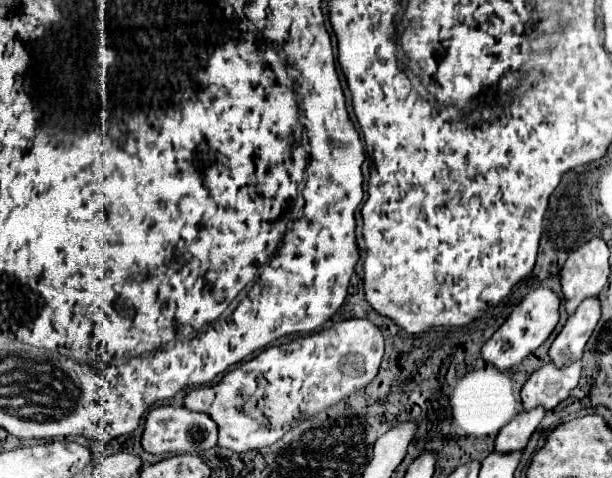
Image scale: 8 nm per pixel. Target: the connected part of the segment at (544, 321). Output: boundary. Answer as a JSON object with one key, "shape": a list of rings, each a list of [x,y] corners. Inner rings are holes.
{"shape":[[[535,288],[531,290],[509,314],[505,324],[483,344],[481,356],[495,364],[499,370],[509,370],[511,366],[519,364],[525,356],[537,350],[553,332],[559,322],[559,304],[561,298],[551,288]]]}

